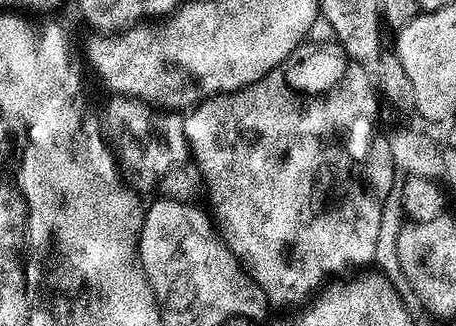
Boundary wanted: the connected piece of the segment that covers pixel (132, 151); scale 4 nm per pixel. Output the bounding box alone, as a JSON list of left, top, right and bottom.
[105,98,189,193]

